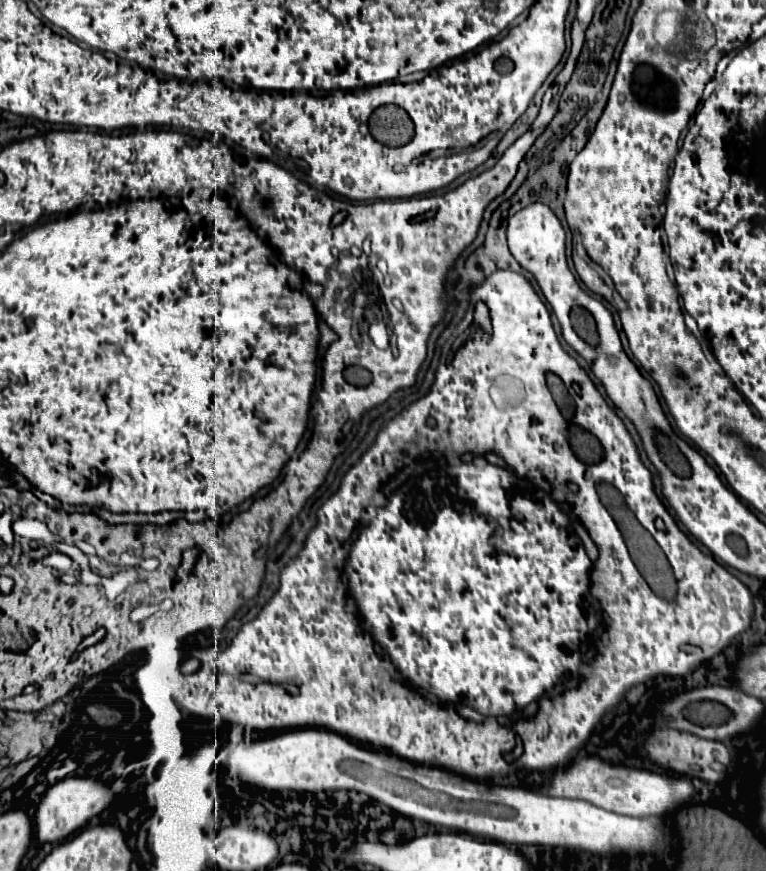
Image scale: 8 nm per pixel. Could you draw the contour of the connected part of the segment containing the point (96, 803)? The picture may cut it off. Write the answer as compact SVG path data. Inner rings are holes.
M65 777L63 781L55 783L43 797L43 801L37 807L35 823L37 823L37 839L43 843L55 843L71 833L79 831L85 827L97 813L101 813L109 801L111 801L111 791L107 785L103 789L99 787L101 781L95 781L91 777Z

